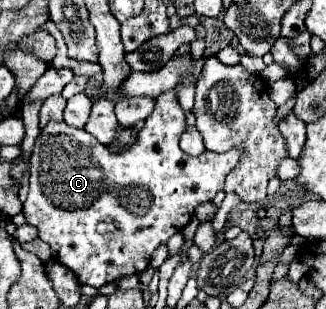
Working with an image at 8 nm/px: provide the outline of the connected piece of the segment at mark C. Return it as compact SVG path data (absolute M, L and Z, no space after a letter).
M166 90L162 92L158 98L156 98L156 104L154 104L154 110L152 114L146 118L146 124L144 128L138 132L138 140L124 152L112 152L108 150L106 146L102 146L100 142L94 142L96 138L90 138L90 134L86 130L80 130L80 128L72 128L68 126L66 122L48 122L46 128L42 128L38 140L36 140L36 146L34 146L34 152L32 152L32 168L30 168L30 192L28 192L28 198L24 202L24 218L28 224L36 226L38 228L38 238L48 242L50 248L52 248L52 258L60 264L64 264L66 268L70 268L76 278L80 280L80 284L88 284L88 286L94 286L94 288L100 288L108 282L116 282L124 276L132 276L132 274L140 274L148 268L150 264L150 258L154 254L154 250L160 246L160 244L166 244L170 236L174 236L176 232L180 232L190 220L192 220L192 214L196 210L196 206L200 202L206 202L206 200L212 200L224 186L224 180L226 176L230 174L230 170L234 170L234 166L238 166L238 158L242 158L242 150L234 148L234 150L228 150L224 154L214 154L214 152L206 152L206 154L200 154L196 158L184 154L178 146L180 142L180 136L182 136L182 130L186 128L186 114L182 110L182 106L178 104L178 96L176 96L176 90Z

